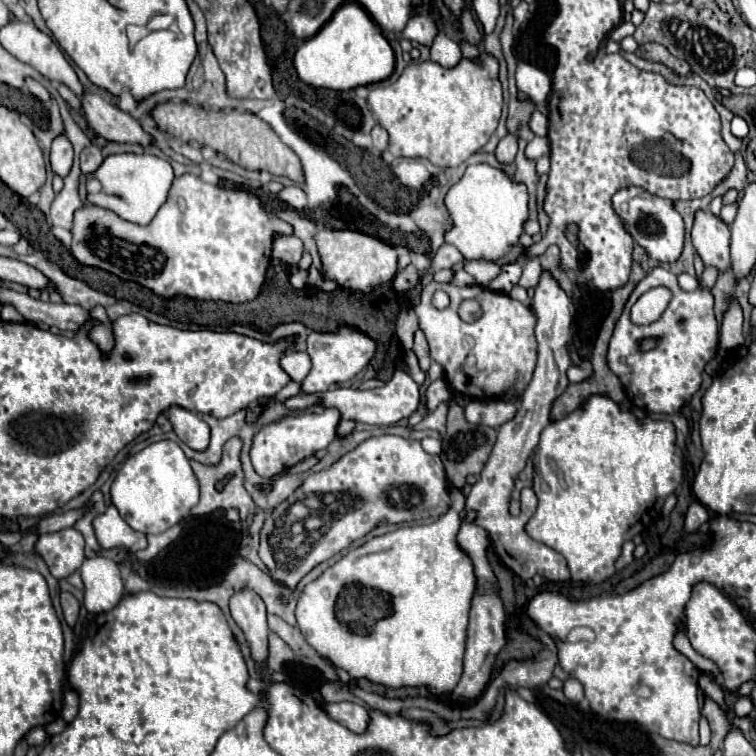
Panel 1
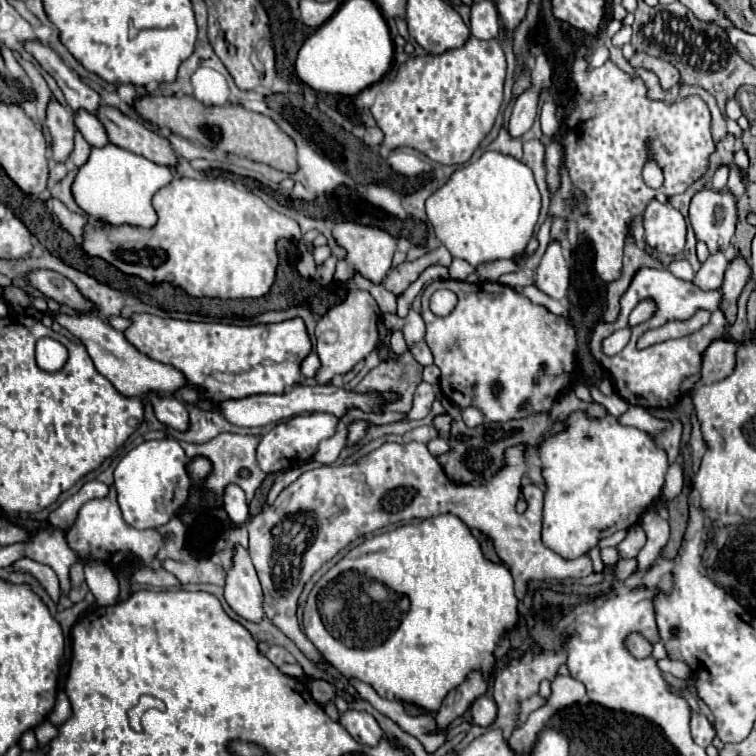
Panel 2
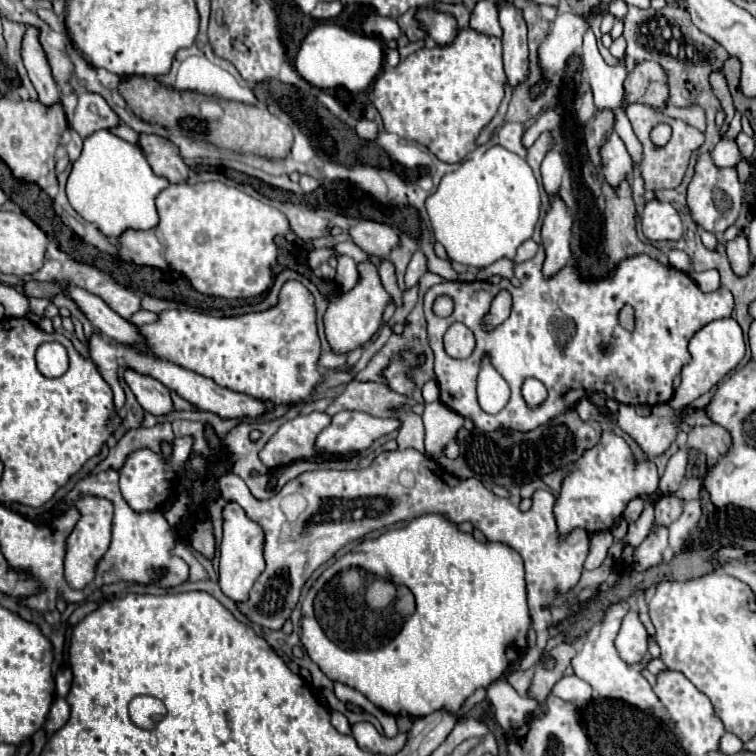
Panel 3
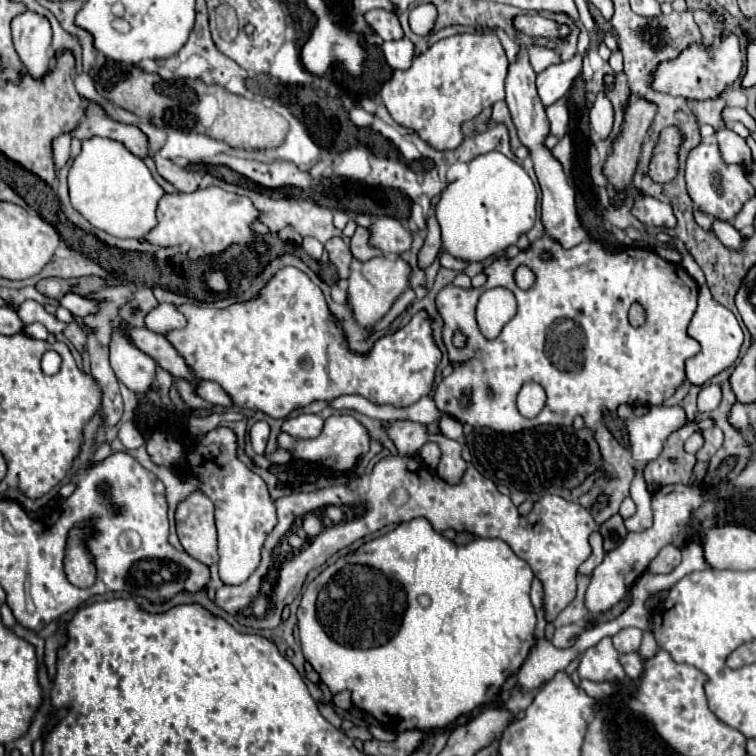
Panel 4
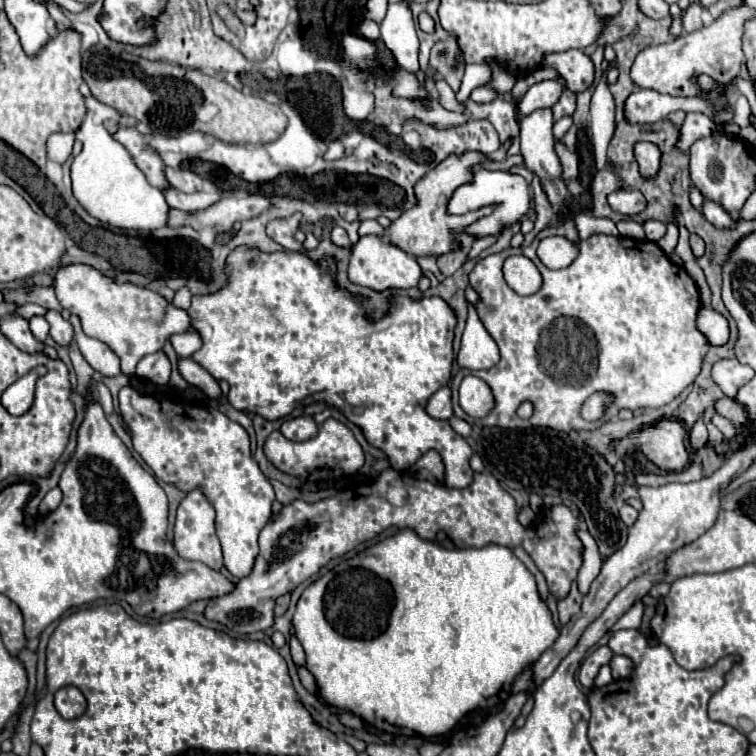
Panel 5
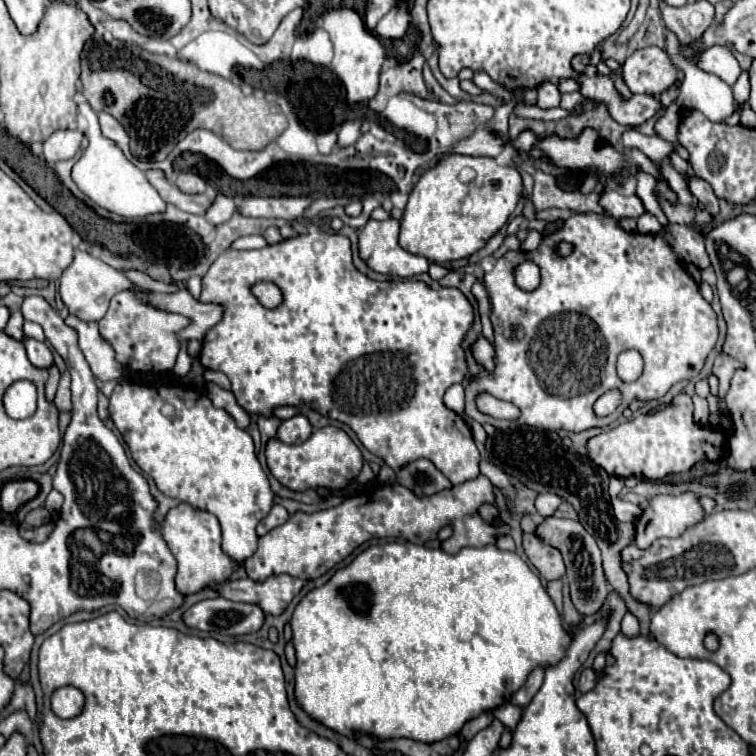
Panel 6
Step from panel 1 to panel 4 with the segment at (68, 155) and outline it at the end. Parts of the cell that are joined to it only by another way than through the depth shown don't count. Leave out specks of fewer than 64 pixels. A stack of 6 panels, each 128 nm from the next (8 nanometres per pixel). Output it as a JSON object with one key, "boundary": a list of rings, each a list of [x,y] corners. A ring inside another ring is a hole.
{"boundary":[[[24,12],[12,20],[14,48],[26,66],[28,74],[42,80],[50,72],[52,56],[48,56],[52,30],[44,16],[36,12]]]}

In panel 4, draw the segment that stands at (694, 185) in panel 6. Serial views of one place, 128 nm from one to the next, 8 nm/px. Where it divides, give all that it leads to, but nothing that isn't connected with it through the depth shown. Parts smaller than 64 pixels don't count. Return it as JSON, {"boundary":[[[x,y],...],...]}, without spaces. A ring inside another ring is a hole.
{"boundary":[[[714,220],[714,234],[716,238],[730,250],[740,250],[742,246],[742,234],[728,222],[722,222],[722,220]]]}

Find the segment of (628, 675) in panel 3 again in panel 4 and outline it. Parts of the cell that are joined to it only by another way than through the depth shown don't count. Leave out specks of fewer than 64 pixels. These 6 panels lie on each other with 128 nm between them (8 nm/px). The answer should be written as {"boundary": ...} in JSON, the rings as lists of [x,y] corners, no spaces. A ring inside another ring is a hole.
{"boundary":[[[602,638],[596,646],[588,648],[578,664],[580,678],[592,682],[626,682],[628,676],[612,646],[612,638]]]}

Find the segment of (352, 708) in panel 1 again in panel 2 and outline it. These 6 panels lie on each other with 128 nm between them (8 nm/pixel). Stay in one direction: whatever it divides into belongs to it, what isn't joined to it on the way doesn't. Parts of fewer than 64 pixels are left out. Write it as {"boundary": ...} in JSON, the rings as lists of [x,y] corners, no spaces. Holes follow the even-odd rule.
{"boundary":[[[346,710],[344,714],[340,714],[340,720],[338,720],[348,732],[350,736],[356,740],[356,742],[362,742],[362,744],[372,744],[376,746],[384,732],[382,728],[378,726],[378,722],[374,720],[372,714],[368,712],[358,712],[358,710]]]}

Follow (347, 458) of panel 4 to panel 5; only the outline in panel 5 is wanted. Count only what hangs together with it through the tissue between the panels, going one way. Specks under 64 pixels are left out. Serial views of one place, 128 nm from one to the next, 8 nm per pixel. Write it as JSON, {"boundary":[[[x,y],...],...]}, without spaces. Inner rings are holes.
{"boundary":[[[328,418],[320,426],[318,434],[306,442],[292,442],[292,440],[284,438],[282,432],[272,432],[264,444],[264,452],[276,468],[280,468],[292,476],[304,476],[310,480],[326,480],[326,482],[354,474],[364,464],[362,446],[354,438],[352,430],[334,418]]]}

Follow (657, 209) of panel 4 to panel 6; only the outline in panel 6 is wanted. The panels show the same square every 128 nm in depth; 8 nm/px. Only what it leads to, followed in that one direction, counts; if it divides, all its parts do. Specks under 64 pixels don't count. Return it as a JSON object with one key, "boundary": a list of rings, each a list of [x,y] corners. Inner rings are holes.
{"boundary":[[[606,190],[600,198],[600,206],[612,218],[638,218],[644,212],[644,204],[636,194],[622,196],[616,190]]]}

